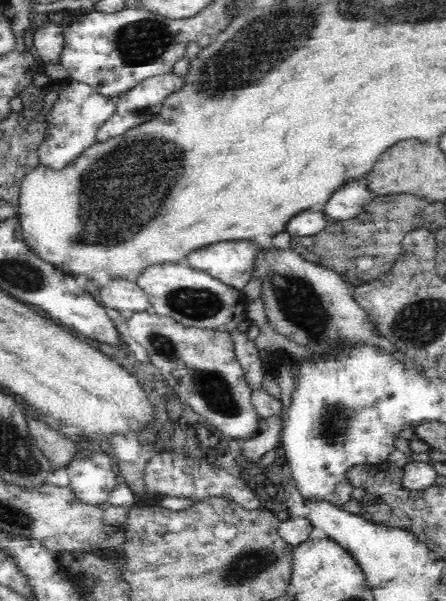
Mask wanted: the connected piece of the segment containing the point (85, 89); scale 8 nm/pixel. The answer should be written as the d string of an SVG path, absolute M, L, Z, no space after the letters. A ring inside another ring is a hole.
M69 77L59 80L59 102L55 104L51 116L47 118L47 132L45 140L41 142L38 147L38 159L40 166L48 168L51 171L63 173L69 168L69 164L73 164L75 159L79 158L87 148L93 146L96 143L96 132L98 128L113 114L116 108L115 99L105 98L100 94L97 94L93 87L87 83L71 79Z

